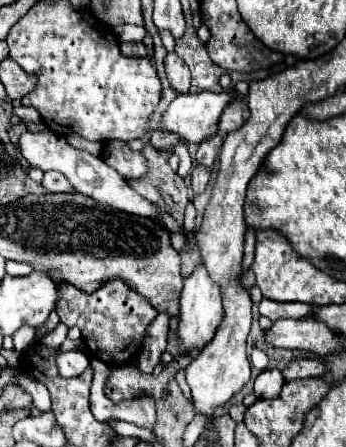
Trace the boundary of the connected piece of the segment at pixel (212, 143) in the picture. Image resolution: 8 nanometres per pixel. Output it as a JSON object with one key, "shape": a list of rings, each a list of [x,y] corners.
{"shape":[[[218,133],[218,135],[210,137],[208,141],[200,143],[200,149],[198,149],[198,153],[196,153],[196,163],[202,165],[202,167],[206,167],[206,169],[212,169],[214,159],[216,159],[216,155],[218,155],[220,149],[222,149],[222,141],[224,141],[224,137]]]}

